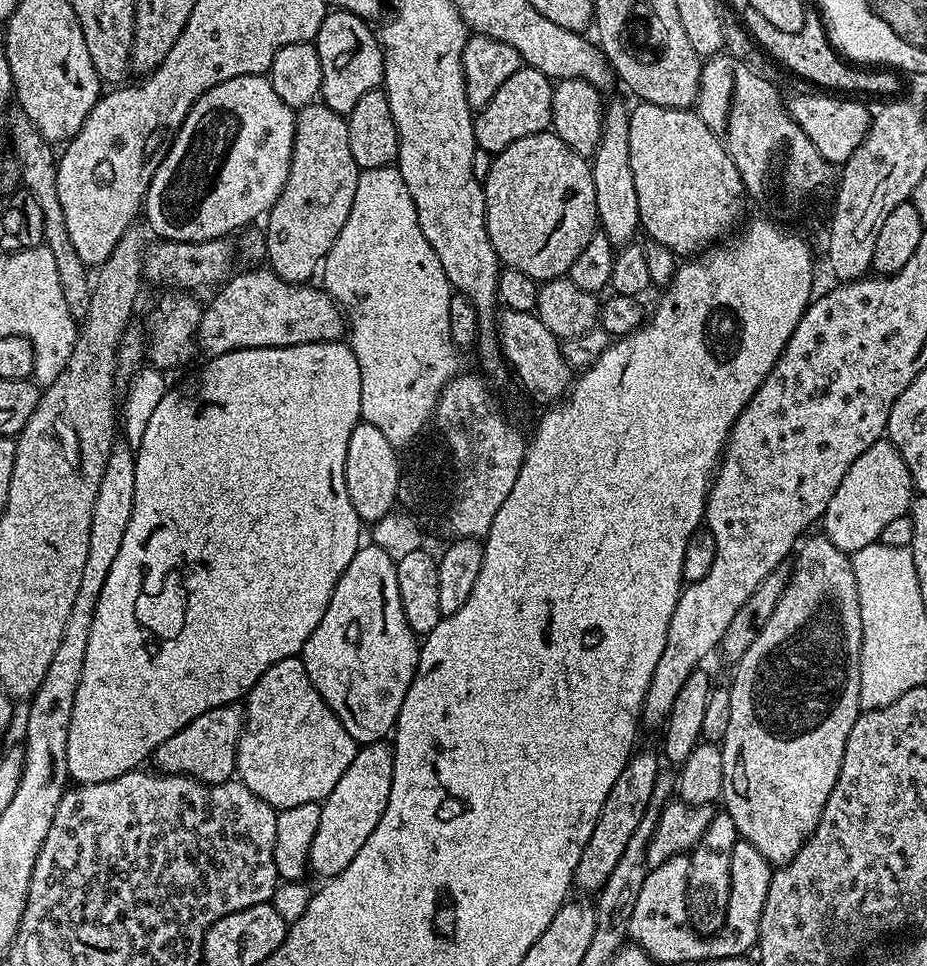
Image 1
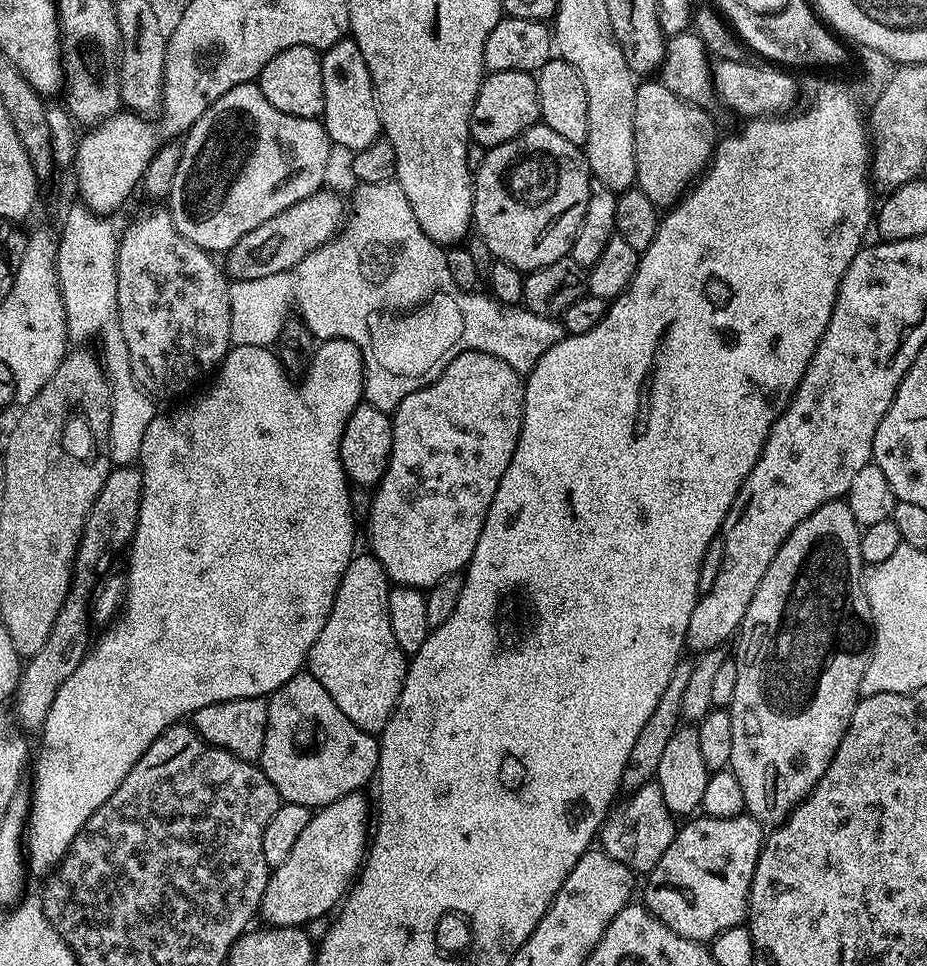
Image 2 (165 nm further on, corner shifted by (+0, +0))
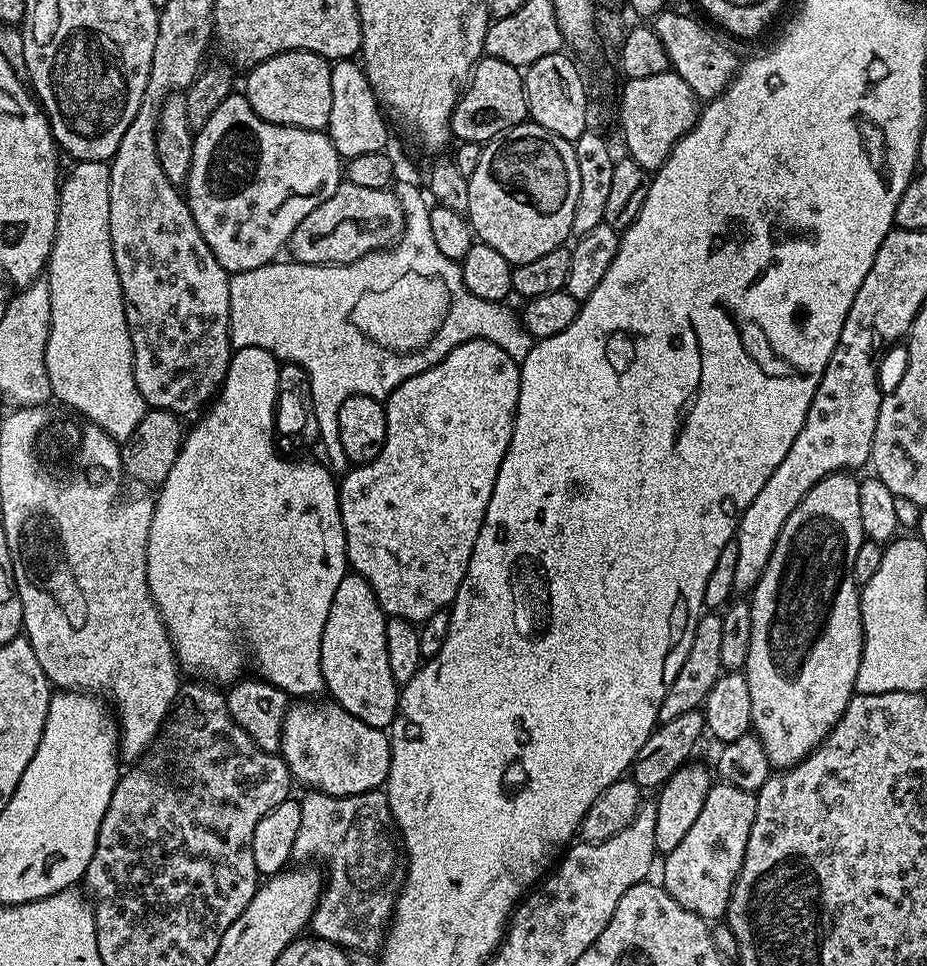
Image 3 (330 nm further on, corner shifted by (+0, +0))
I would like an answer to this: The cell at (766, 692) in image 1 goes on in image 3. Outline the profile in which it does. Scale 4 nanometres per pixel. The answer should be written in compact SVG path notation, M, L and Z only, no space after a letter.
M847 471L835 472L826 478L822 478L814 487L798 502L794 514L786 518L782 530L776 539L774 550L770 554L768 564L760 581L750 593L752 606L752 629L750 630L750 654L746 658L742 669L746 678L746 686L750 686L750 706L752 707L752 727L755 735L760 737L762 746L766 750L766 758L772 763L773 769L787 770L801 764L808 755L819 746L826 737L832 733L832 727L839 722L846 706L852 697L857 695L856 679L858 678L858 666L862 662L864 653L864 623L860 613L861 585L854 578L854 558L858 554L858 546L862 546L865 540L864 527L862 526L862 509L858 502L860 493L860 480Z

